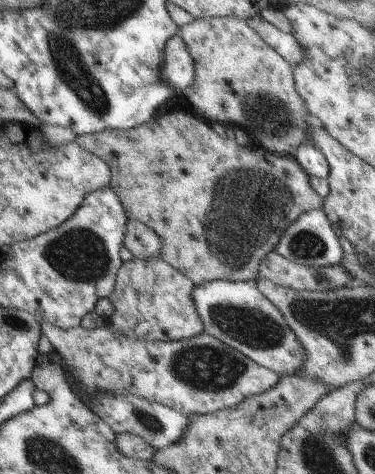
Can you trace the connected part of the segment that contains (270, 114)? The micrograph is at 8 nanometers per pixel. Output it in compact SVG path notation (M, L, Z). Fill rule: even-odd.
M224 16L219 18L197 19L189 24L183 25L177 31L177 34L185 41L192 53L192 57L196 59L198 67L196 69L196 83L192 85L192 91L186 96L196 113L200 113L202 117L209 119L211 122L218 122L224 126L240 128L248 133L251 143L262 146L264 152L272 152L277 156L290 156L295 159L295 153L301 144L304 144L310 137L309 119L313 117L306 107L305 100L301 98L301 94L297 91L296 79L293 75L293 65L291 65L279 52L274 51L253 29L248 21L240 19L236 16Z

